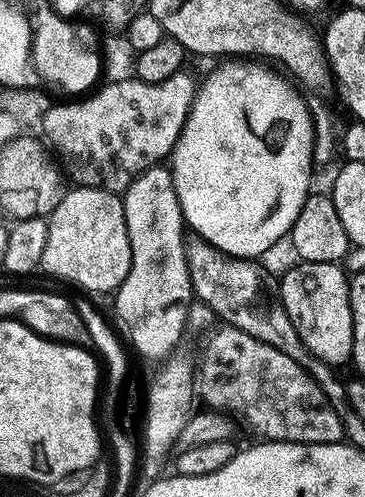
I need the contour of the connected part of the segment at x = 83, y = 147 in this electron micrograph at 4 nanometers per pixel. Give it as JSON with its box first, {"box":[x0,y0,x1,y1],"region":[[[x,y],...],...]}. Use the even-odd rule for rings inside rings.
{"box":[42,70,198,194],"region":[[[184,70],[175,72],[170,78],[166,78],[166,82],[157,84],[147,84],[135,78],[116,83],[108,82],[105,88],[97,87],[91,94],[73,99],[76,100],[73,104],[53,103],[48,106],[45,110],[45,132],[42,136],[54,152],[56,147],[55,155],[70,180],[72,175],[71,183],[81,188],[101,188],[104,192],[122,194],[146,169],[159,165],[163,156],[164,159],[171,157],[198,87],[197,81],[192,81],[186,73]]]}

